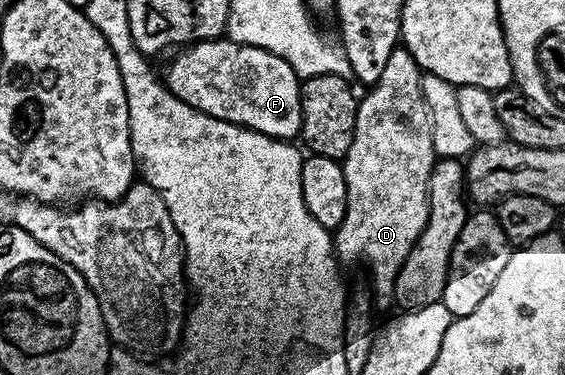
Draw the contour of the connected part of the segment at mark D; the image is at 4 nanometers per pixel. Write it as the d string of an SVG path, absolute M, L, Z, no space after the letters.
M398 45L390 53L390 61L386 61L386 65L382 68L382 77L378 77L378 81L371 84L370 89L356 104L356 120L354 121L354 137L350 141L350 149L344 154L342 166L344 176L346 177L346 217L342 221L342 225L336 228L334 232L334 250L336 258L341 264L344 263L361 263L362 266L368 267L368 271L372 274L371 290L377 296L391 296L395 289L396 278L402 269L403 263L407 259L407 255L414 249L415 243L418 241L424 227L427 225L428 217L428 185L432 177L432 168L435 166L438 156L434 149L434 133L432 132L432 114L424 100L422 93L422 85L420 80L422 72L419 65L414 61L414 57L407 51L403 45Z

